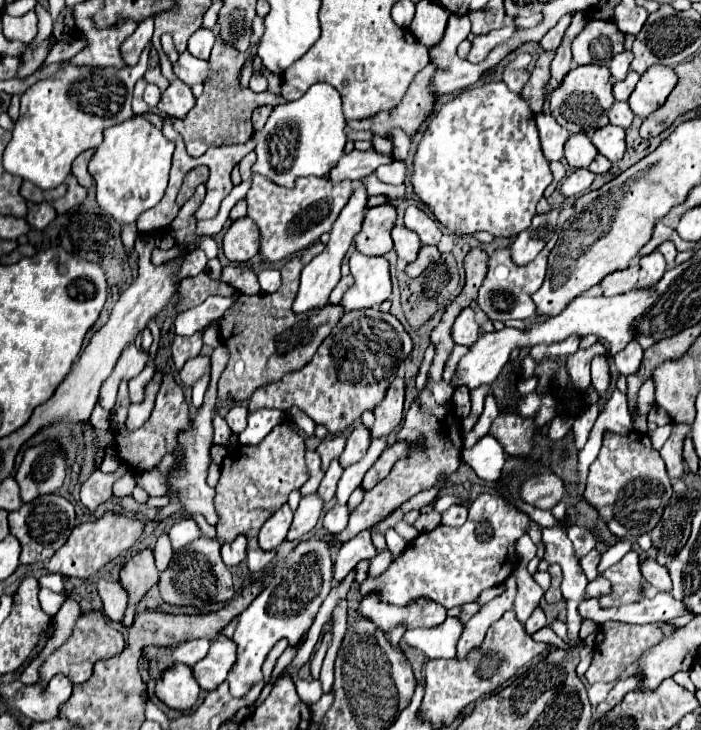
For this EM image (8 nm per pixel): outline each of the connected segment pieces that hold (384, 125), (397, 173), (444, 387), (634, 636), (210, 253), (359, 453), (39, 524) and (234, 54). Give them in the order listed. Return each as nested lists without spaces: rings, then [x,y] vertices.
[[[428,64],[412,80],[410,88],[406,90],[404,98],[400,100],[400,104],[396,108],[378,112],[372,118],[350,120],[348,126],[352,130],[370,130],[384,138],[390,134],[390,128],[402,128],[412,138],[416,134],[416,130],[420,128],[420,124],[428,118],[428,114],[432,112],[432,106],[434,106],[434,100],[430,100],[430,96],[426,96],[426,84],[430,82],[432,74],[434,74],[434,66]]]
[[[394,160],[394,162],[388,164],[388,166],[380,166],[380,168],[376,170],[376,176],[378,176],[378,180],[384,182],[384,184],[402,184],[402,182],[406,180],[406,172],[408,172],[406,164]]]
[[[429,374],[427,375],[428,385],[431,388],[435,400],[438,404],[449,404],[452,400],[453,388],[445,381],[436,383],[430,380]]]
[[[608,622],[602,626],[604,630],[604,642],[598,644],[594,648],[594,658],[592,664],[586,672],[586,682],[594,684],[594,682],[614,682],[618,680],[618,676],[622,676],[622,672],[626,668],[630,668],[630,664],[634,664],[634,660],[638,660],[638,656],[646,650],[652,648],[654,644],[658,644],[658,640],[662,640],[662,632],[658,626],[636,626],[636,624],[620,624],[620,622]]]
[[[202,236],[202,238],[198,238],[198,240],[200,240],[200,249],[205,252],[209,260],[218,256],[218,245],[214,242],[213,237]]]
[[[364,424],[354,426],[352,434],[346,440],[346,448],[344,448],[342,456],[340,456],[342,468],[348,468],[350,464],[358,462],[364,456],[364,452],[366,452],[368,446],[370,446],[370,430]]]
[[[58,494],[38,496],[36,500],[22,504],[20,510],[10,512],[8,514],[10,534],[16,536],[20,546],[22,546],[20,564],[36,564],[36,562],[50,560],[50,556],[54,556],[54,552],[68,540],[68,536],[74,528],[74,520],[76,520],[74,506]]]
[[[216,38],[212,56],[208,62],[210,62],[210,74],[206,78],[206,88],[204,88],[200,100],[196,102],[192,112],[188,112],[184,118],[174,120],[174,130],[182,134],[188,154],[194,158],[202,156],[206,152],[206,148],[210,148],[210,146],[248,142],[252,138],[252,120],[250,120],[252,112],[266,104],[276,106],[276,104],[286,102],[278,94],[256,96],[248,88],[242,88],[240,86],[240,68],[244,64],[244,56],[234,46],[226,46],[220,38]]]

